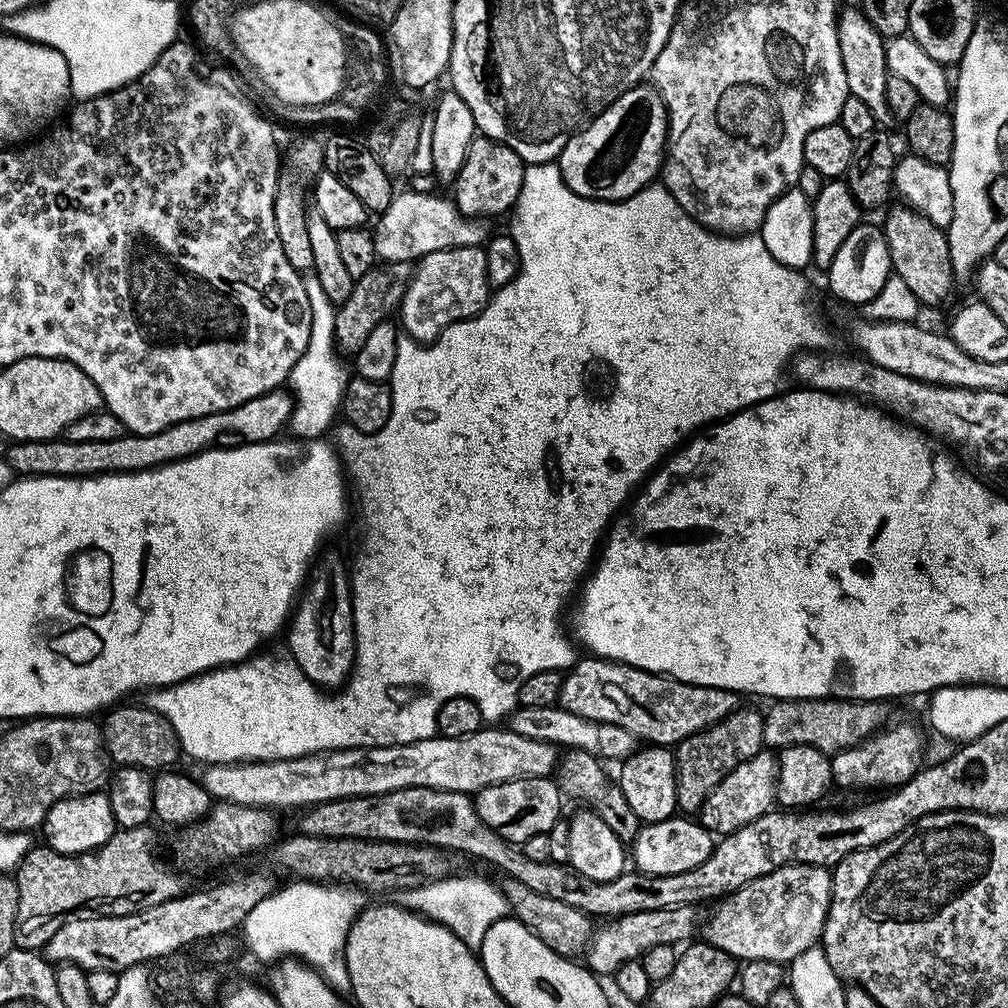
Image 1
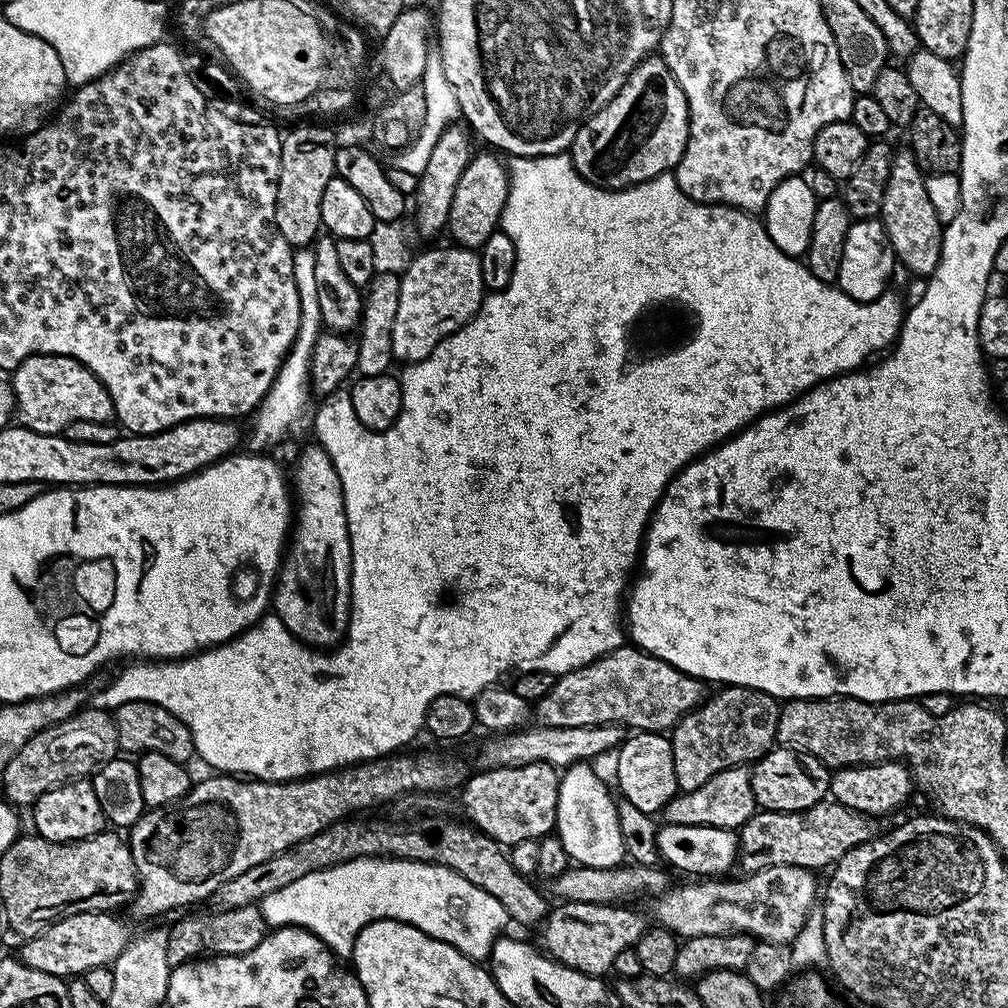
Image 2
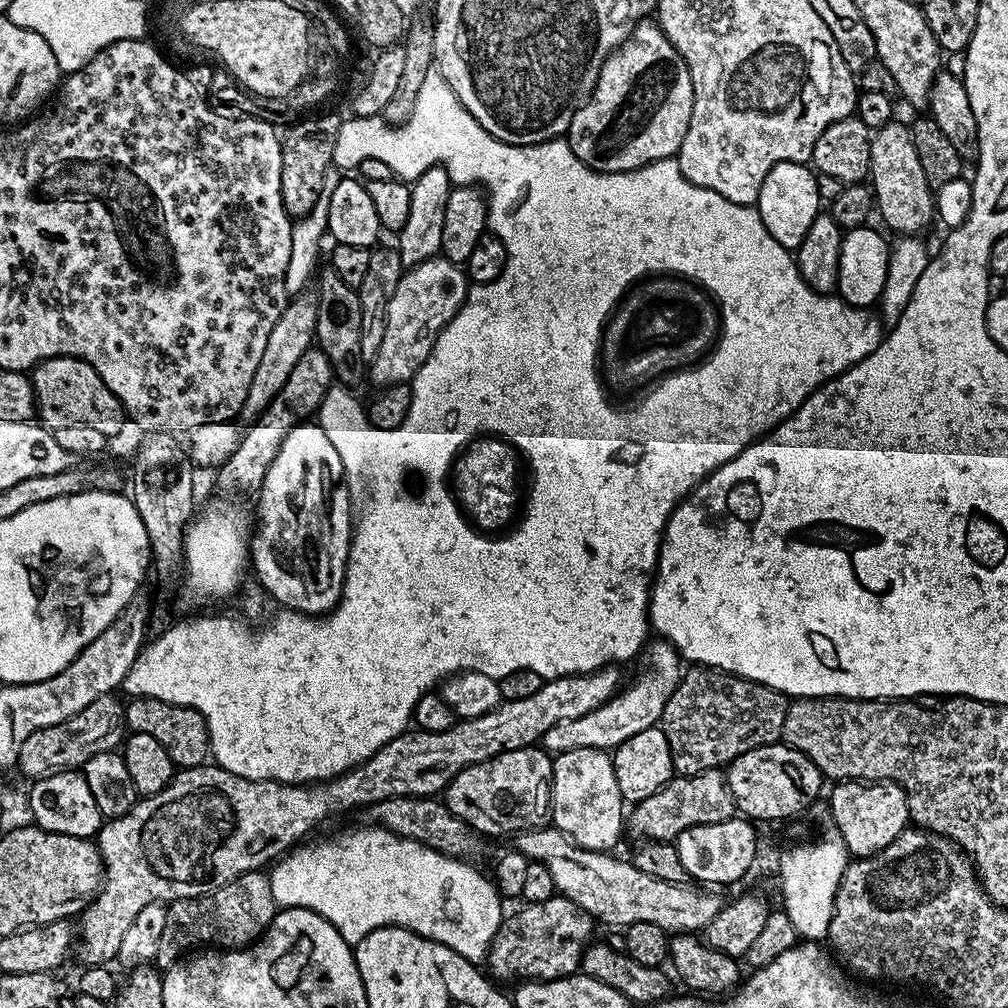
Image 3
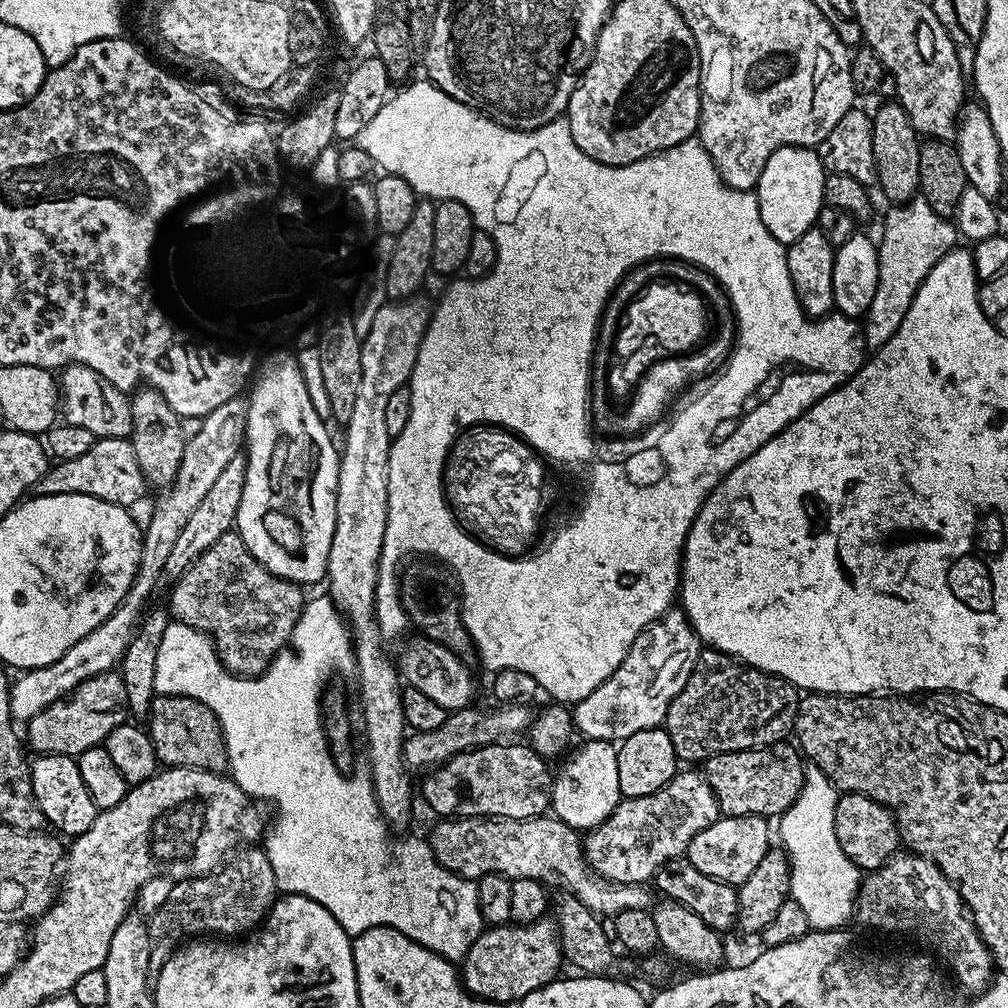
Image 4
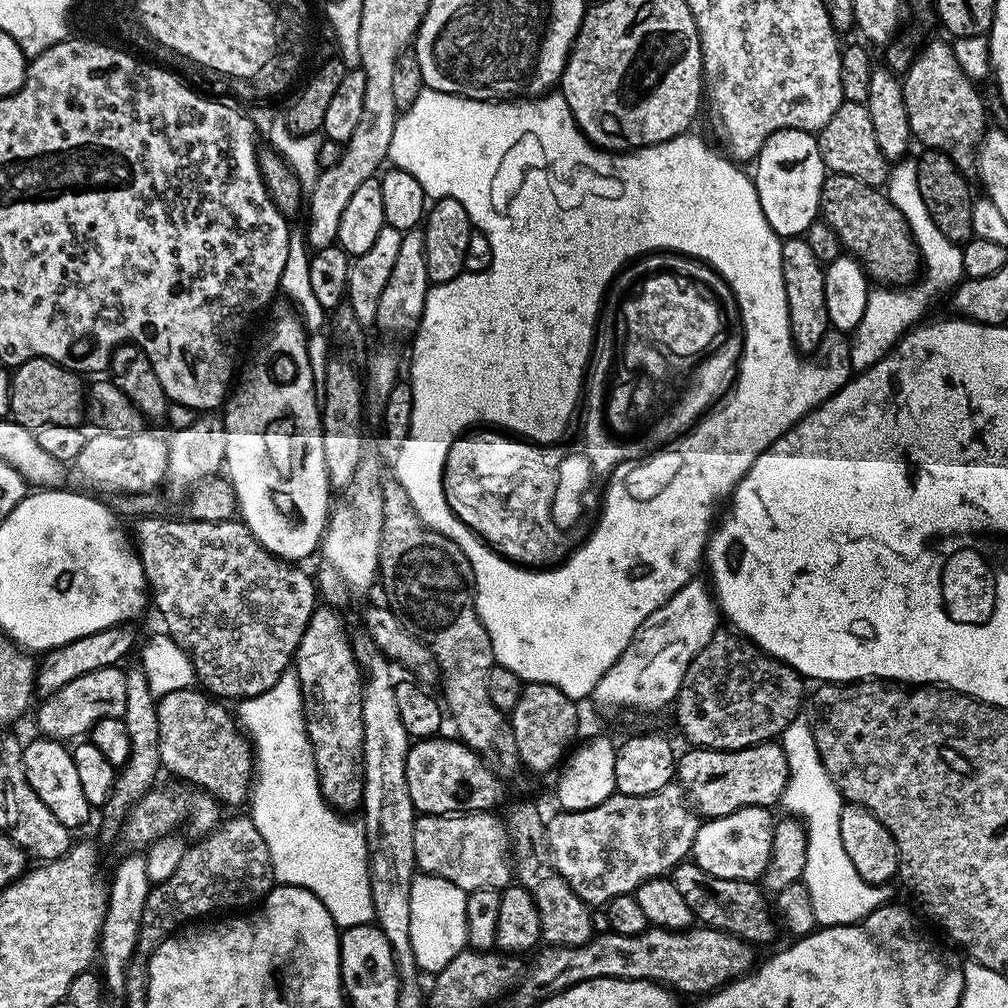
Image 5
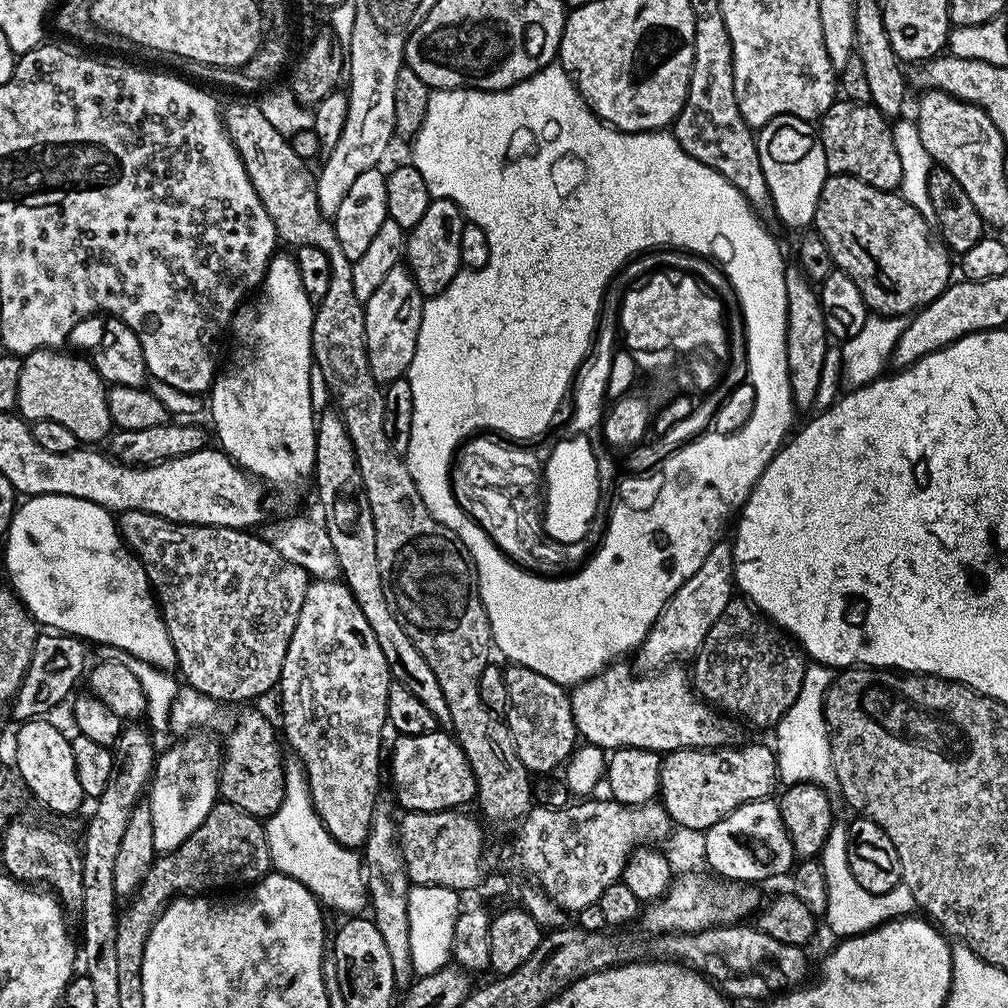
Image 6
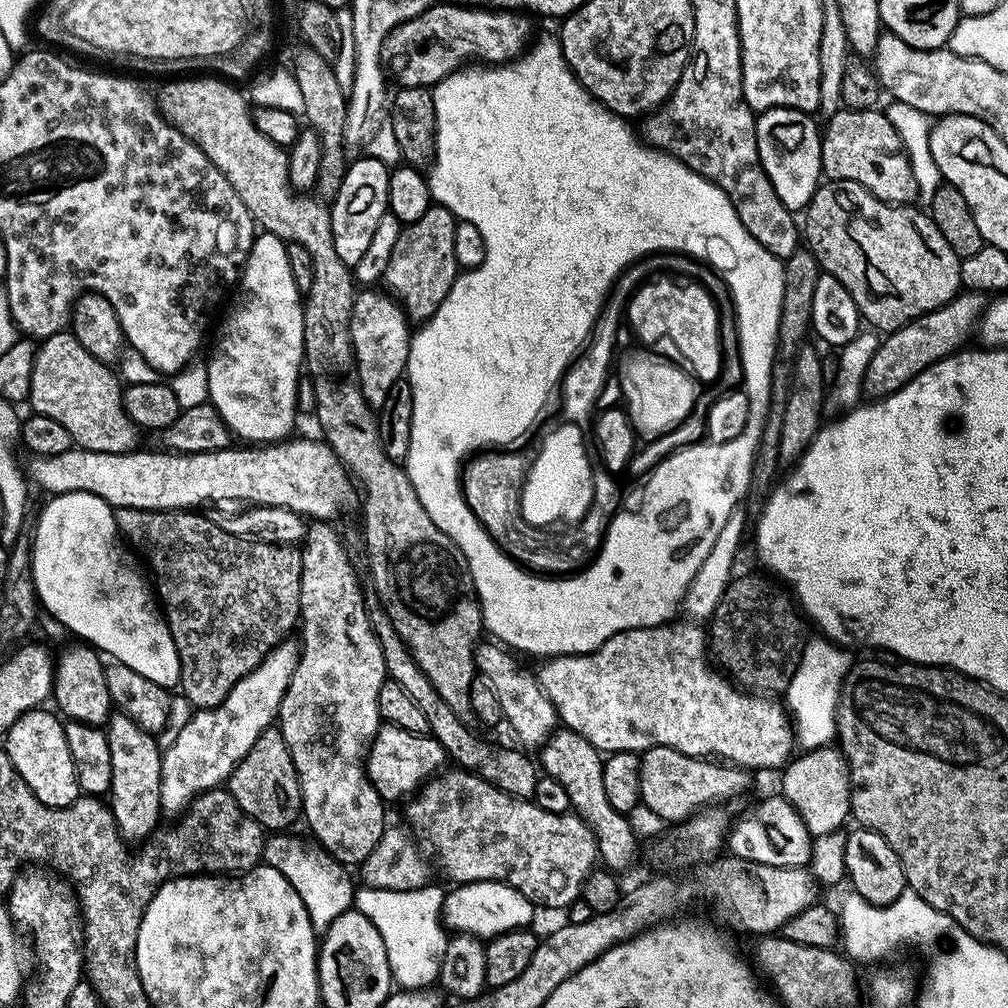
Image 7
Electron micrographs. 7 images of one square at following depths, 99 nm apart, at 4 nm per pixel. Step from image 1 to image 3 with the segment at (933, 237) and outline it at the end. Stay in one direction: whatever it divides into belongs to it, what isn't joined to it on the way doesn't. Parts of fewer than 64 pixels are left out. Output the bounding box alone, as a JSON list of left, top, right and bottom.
[870,122,934,234]

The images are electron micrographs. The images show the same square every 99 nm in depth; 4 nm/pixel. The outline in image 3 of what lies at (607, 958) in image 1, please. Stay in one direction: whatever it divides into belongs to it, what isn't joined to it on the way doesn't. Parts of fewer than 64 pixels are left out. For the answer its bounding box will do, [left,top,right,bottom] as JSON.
[486,894,594,982]

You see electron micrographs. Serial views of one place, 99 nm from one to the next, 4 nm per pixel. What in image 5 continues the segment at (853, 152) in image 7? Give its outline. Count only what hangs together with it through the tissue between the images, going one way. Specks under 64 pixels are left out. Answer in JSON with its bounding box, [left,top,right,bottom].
[818,104,890,189]

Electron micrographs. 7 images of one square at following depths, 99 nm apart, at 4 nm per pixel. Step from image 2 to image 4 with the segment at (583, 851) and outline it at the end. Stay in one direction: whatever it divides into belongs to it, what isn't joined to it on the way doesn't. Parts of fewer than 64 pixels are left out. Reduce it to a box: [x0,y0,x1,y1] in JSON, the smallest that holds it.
[551,740,620,832]

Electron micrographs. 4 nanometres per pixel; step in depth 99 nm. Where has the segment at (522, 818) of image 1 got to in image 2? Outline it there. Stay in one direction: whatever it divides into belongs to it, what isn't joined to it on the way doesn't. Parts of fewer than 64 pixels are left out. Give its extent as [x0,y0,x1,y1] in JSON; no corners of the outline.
[460,762,561,846]

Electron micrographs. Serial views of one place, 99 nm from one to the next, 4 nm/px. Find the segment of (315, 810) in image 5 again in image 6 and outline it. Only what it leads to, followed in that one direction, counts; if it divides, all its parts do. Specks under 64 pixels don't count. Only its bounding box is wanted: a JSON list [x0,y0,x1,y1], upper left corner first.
[264,761,367,914]

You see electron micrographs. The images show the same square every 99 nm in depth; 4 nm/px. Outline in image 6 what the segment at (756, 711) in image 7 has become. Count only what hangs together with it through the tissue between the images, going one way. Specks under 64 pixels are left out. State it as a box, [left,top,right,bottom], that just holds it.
[570,662,737,754]

